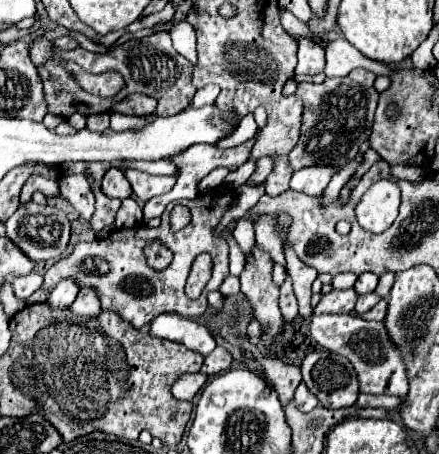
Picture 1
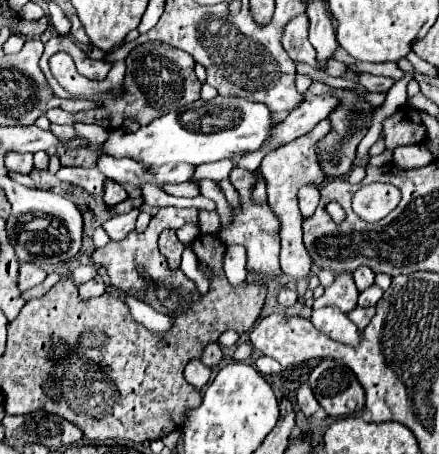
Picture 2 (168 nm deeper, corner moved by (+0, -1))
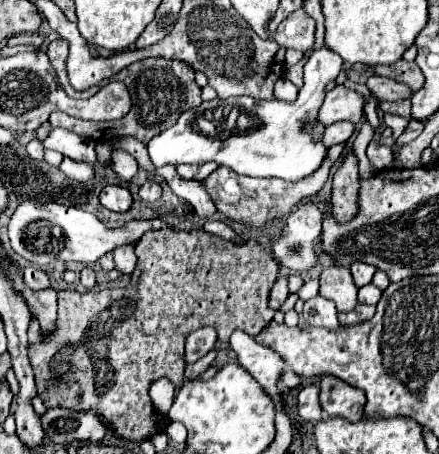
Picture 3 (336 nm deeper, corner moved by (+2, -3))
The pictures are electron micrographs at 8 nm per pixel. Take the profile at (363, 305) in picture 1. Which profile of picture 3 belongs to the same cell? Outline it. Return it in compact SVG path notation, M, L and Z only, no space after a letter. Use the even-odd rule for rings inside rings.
M366 284L366 286L360 288L358 298L360 298L362 304L376 304L376 302L380 300L380 294L382 294L382 292L380 292L374 284Z

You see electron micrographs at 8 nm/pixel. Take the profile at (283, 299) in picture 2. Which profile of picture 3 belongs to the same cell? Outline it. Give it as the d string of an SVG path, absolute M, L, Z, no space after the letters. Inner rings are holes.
M278 276L272 290L270 290L270 298L268 298L268 306L272 310L278 310L282 306L282 302L288 298L288 276Z

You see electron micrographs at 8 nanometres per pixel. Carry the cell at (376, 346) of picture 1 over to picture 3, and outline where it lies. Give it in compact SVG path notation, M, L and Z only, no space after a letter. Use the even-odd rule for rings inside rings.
M320 294L304 302L302 316L310 326L322 326L322 328L328 328L328 330L334 330L334 328L340 326L338 318L336 318L338 312L336 312L334 302L328 300L328 298L322 298Z

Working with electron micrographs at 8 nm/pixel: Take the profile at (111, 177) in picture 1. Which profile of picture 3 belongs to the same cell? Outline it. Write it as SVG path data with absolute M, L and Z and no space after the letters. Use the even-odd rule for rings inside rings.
M106 186L100 192L100 202L112 212L128 212L132 208L132 194L122 186Z

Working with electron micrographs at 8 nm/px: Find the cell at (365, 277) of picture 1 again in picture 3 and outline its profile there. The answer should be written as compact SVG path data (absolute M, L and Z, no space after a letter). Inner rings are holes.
M354 262L354 264L350 266L350 270L352 270L352 276L354 276L356 286L360 288L360 286L372 282L372 276L374 276L374 272L376 272L376 266L366 264L366 262Z

